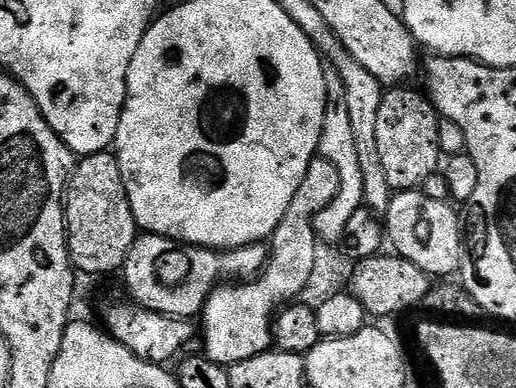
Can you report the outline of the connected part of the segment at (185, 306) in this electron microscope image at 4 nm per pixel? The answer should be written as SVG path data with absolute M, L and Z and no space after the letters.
M143 234L132 245L122 268L121 278L126 278L126 291L131 300L178 319L190 319L203 310L209 295L223 281L249 281L265 267L268 251L262 243L246 247L211 249L193 247L190 243L177 243L163 235Z

